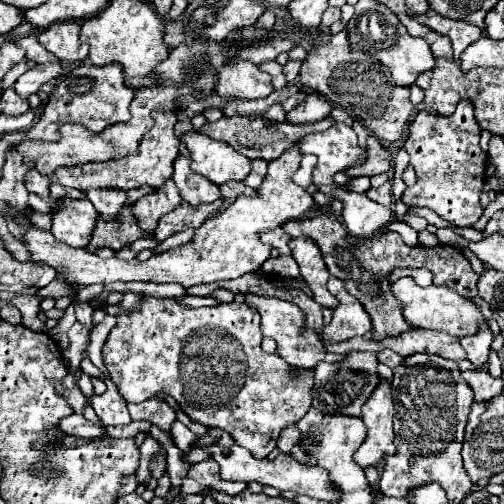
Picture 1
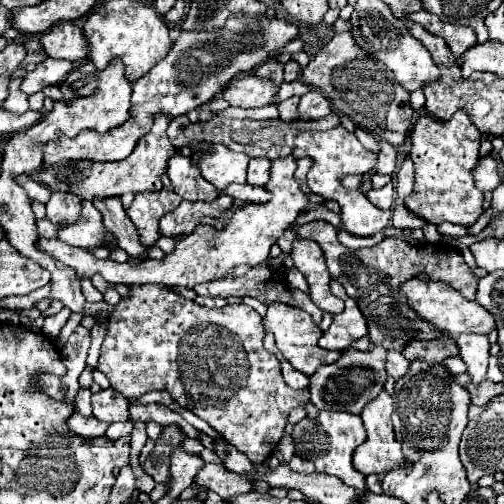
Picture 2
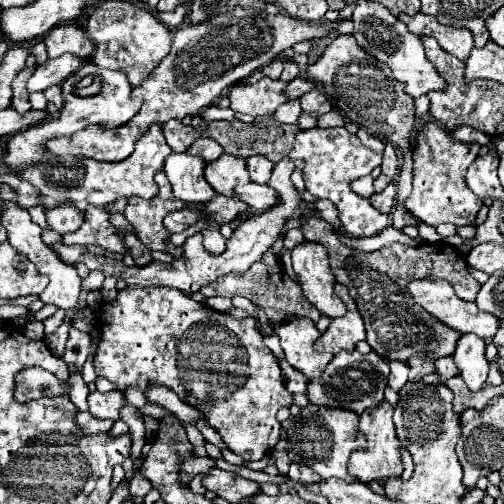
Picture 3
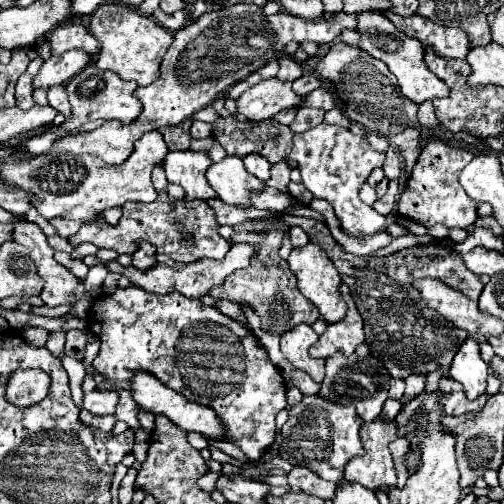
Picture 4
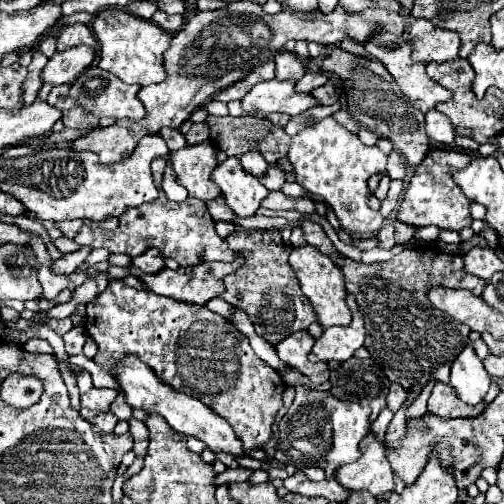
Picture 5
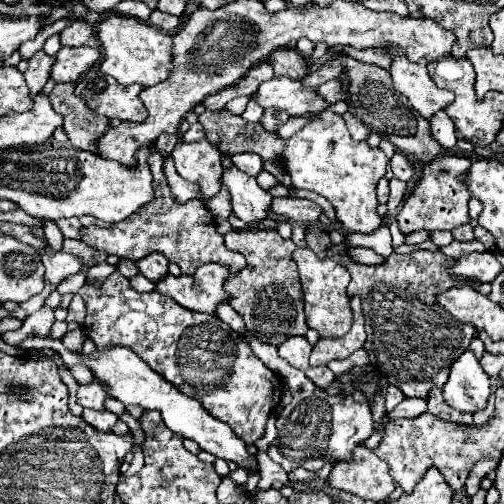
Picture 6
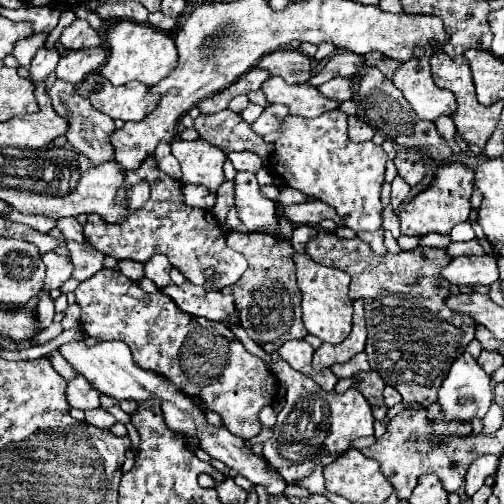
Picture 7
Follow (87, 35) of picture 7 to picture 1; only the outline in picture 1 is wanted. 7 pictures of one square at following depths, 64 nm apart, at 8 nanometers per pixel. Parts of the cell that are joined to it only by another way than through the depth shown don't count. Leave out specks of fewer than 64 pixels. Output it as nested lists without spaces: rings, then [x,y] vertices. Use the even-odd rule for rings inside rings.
[[[74,20],[54,22],[38,32],[40,44],[62,62],[80,62],[88,57],[89,46],[78,40],[80,24]]]

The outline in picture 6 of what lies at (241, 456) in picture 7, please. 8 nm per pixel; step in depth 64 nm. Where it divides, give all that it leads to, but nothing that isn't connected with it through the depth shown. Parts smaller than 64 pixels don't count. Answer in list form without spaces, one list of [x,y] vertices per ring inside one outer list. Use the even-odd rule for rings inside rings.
[[[112,348],[108,352],[92,352],[86,358],[86,366],[92,370],[94,376],[98,376],[106,388],[110,388],[112,396],[120,402],[128,404],[136,404],[144,410],[158,410],[162,414],[164,424],[184,436],[184,438],[192,438],[200,444],[202,450],[214,454],[216,458],[224,458],[224,460],[232,460],[242,468],[248,470],[256,470],[258,462],[254,456],[248,454],[246,444],[232,432],[232,428],[228,428],[228,424],[224,424],[222,420],[214,418],[212,414],[208,414],[208,410],[194,398],[182,394],[176,386],[168,384],[160,374],[156,374],[140,356],[136,356],[132,350],[128,348]]]

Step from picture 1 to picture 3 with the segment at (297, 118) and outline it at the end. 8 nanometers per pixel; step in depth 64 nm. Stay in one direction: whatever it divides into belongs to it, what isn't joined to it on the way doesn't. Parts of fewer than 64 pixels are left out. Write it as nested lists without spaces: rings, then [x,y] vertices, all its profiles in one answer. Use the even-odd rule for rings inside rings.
[[[312,90],[308,94],[304,94],[300,98],[300,104],[302,104],[302,112],[308,112],[308,114],[326,114],[332,106],[328,102],[328,98],[320,92],[320,90]]]

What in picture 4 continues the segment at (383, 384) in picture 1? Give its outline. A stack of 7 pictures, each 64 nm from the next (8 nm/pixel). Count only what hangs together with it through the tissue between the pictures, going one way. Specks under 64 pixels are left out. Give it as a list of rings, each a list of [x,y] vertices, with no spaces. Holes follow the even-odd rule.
[[[378,416],[372,422],[362,422],[360,438],[366,454],[354,456],[346,464],[344,480],[358,482],[370,490],[394,486],[398,478],[390,452],[390,444],[398,438],[394,420],[384,420]]]

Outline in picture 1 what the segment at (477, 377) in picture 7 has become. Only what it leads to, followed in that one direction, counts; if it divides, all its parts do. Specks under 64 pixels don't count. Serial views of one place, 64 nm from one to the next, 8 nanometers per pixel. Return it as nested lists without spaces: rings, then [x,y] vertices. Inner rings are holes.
[[[480,324],[478,332],[474,336],[460,338],[460,344],[468,354],[468,360],[474,362],[474,366],[480,366],[480,364],[484,364],[488,360],[492,338],[494,338],[494,334],[486,324]]]

